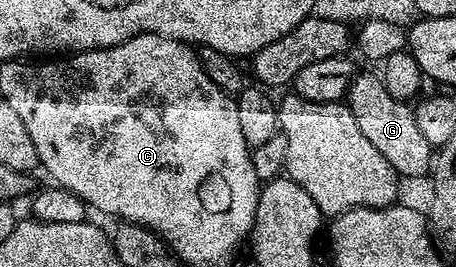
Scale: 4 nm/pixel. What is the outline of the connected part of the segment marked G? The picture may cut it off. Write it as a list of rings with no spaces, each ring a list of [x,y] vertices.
[[[358,72],[353,78],[347,94],[347,104],[351,115],[355,115],[355,123],[359,123],[359,131],[387,163],[402,178],[421,177],[430,172],[431,162],[435,156],[434,146],[423,139],[419,132],[419,123],[415,123],[415,109],[409,101],[401,101],[387,91],[384,80],[373,73]]]

